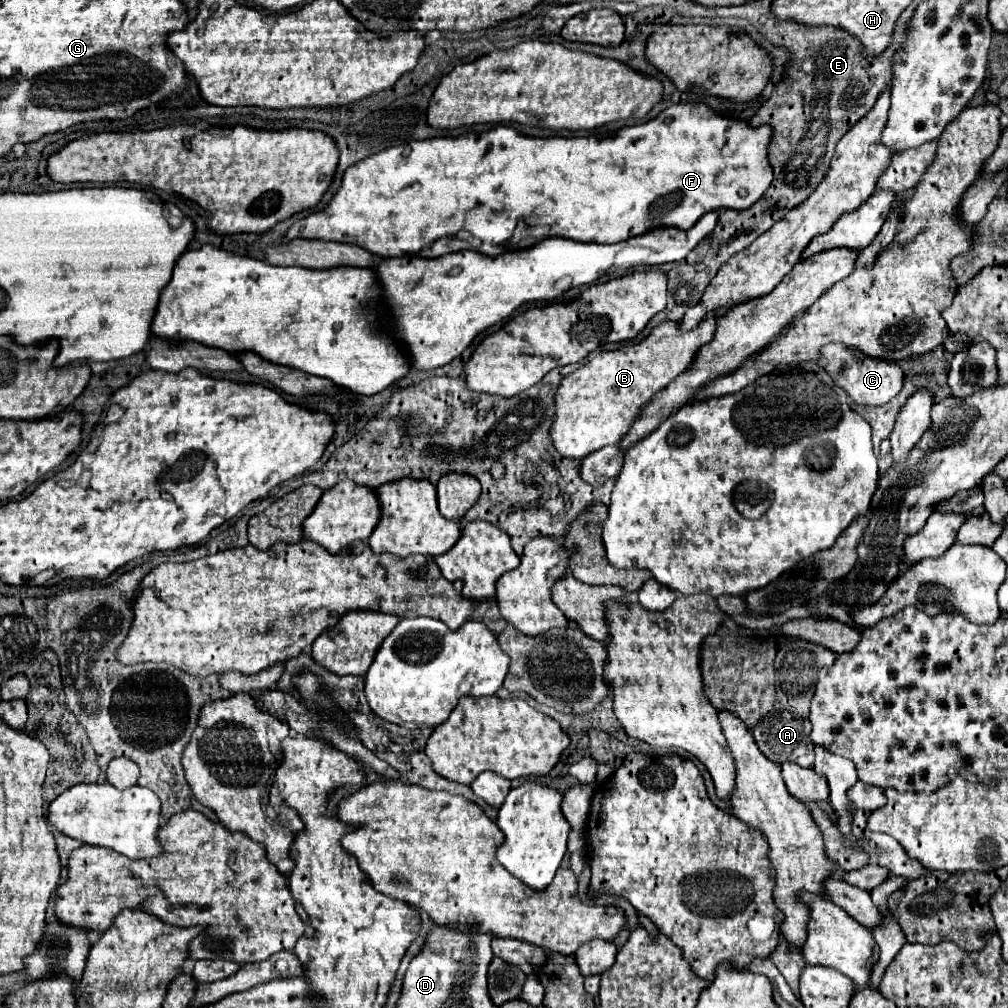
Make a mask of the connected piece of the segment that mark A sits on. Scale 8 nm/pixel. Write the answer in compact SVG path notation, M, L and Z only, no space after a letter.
M792 638L786 646L782 646L776 654L776 696L778 704L774 706L772 714L766 714L754 728L752 736L760 748L760 752L770 758L772 762L798 762L804 768L814 766L814 744L810 742L810 720L808 720L808 708L810 698L814 694L814 684L818 682L818 670L824 664L832 664L836 660L836 654L828 648L822 648L818 644Z

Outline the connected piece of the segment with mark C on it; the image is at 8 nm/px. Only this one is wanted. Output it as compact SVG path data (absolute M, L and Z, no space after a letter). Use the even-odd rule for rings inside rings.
M826 344L822 348L822 368L832 376L832 380L848 392L848 396L862 406L882 406L890 402L904 384L904 372L896 362L888 360L872 360L858 356L858 350L848 348L844 344Z

